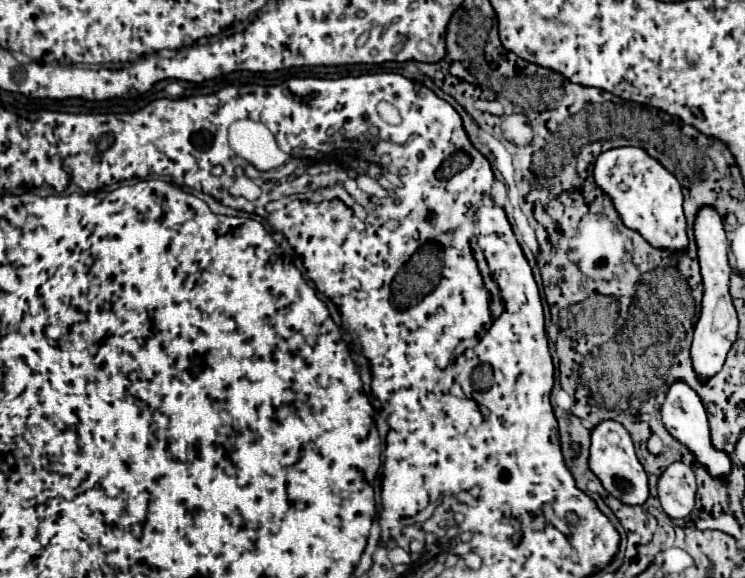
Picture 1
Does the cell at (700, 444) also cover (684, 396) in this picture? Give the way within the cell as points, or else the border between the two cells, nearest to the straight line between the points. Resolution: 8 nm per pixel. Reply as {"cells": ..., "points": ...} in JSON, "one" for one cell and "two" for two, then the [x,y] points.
{"cells":"one","points":[[692,415]]}

